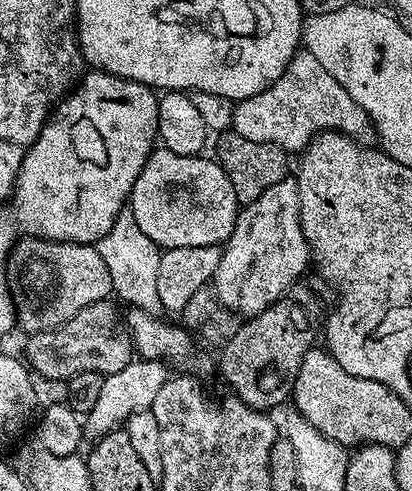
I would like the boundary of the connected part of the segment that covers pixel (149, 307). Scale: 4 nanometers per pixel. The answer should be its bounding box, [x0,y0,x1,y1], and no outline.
[97,208,164,316]

